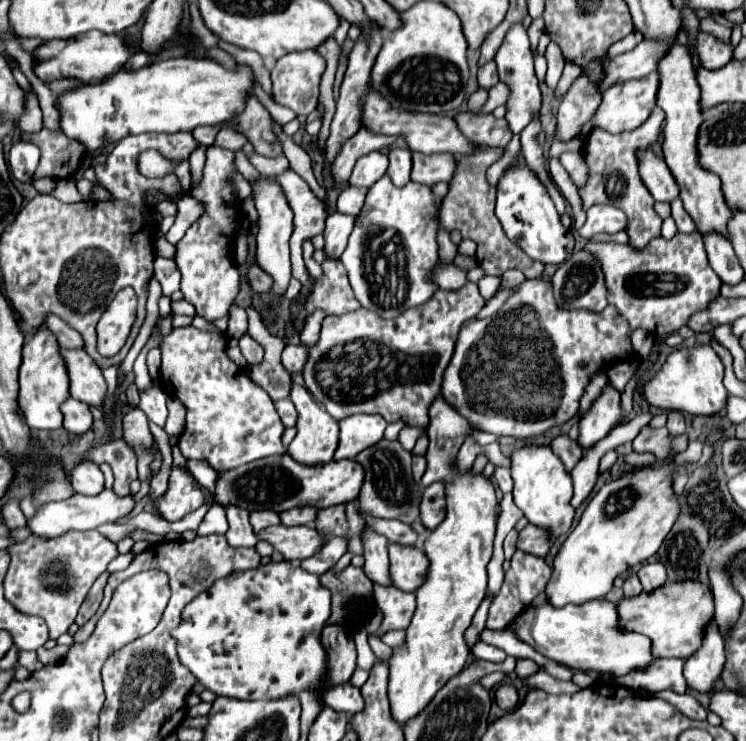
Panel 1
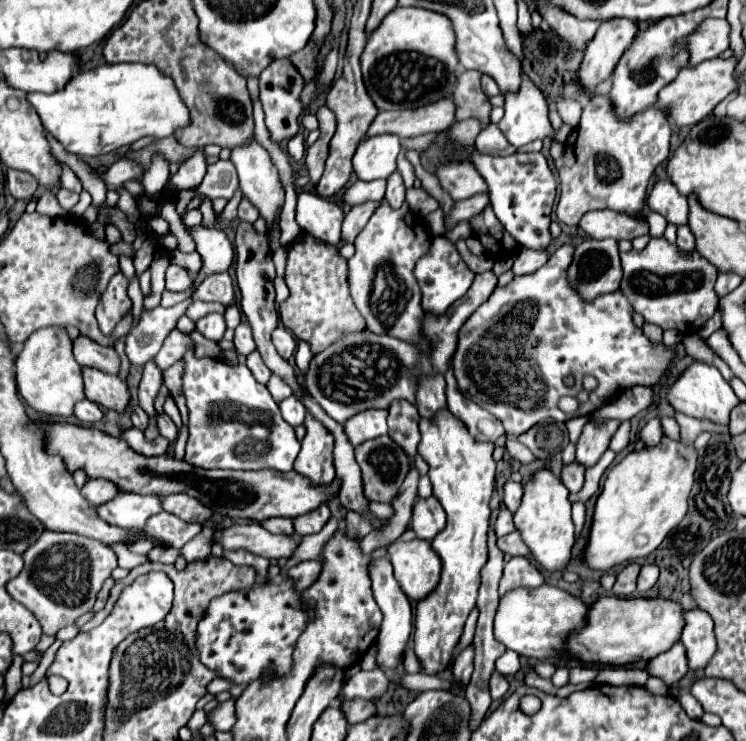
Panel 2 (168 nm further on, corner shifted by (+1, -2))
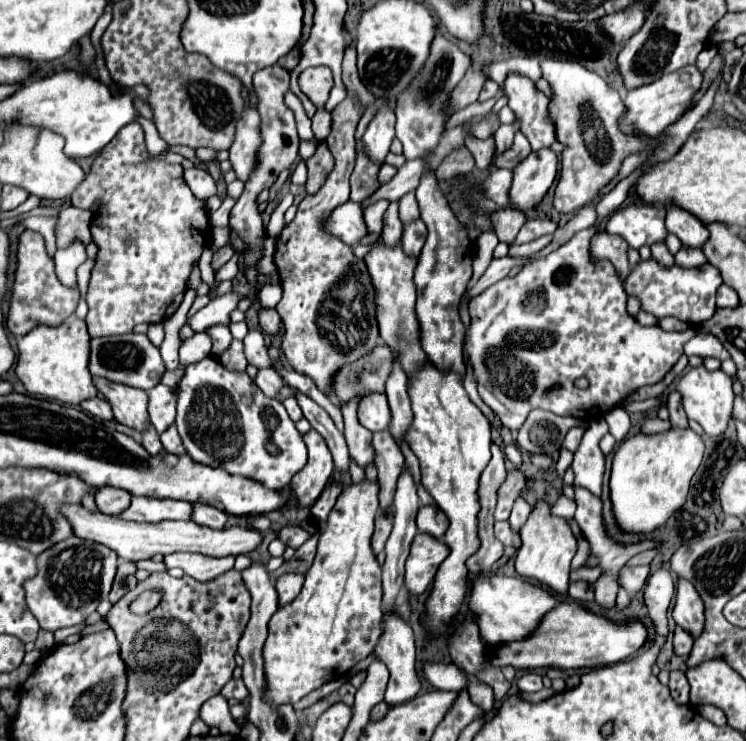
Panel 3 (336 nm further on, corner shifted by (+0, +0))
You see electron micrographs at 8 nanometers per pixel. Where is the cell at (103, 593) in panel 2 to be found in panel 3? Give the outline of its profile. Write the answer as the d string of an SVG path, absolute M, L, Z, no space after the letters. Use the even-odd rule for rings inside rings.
M118 560L118 572L116 572L116 578L114 578L114 586L112 586L112 592L110 592L110 602L118 602L124 594L128 594L130 590L136 588L138 584L138 578L136 578L136 564L128 562L128 560Z

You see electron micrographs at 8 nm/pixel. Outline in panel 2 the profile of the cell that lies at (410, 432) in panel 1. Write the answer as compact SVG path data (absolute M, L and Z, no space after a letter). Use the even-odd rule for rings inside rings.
M441 410L433 422L419 424L421 442L417 452L429 464L433 496L441 502L447 524L431 540L431 548L439 554L443 570L439 584L417 602L413 648L421 664L421 674L439 674L453 660L461 640L465 620L475 608L475 592L479 592L479 572L487 562L487 532L491 516L491 496L495 484L495 462L491 458L493 444L477 442L467 428L449 412Z

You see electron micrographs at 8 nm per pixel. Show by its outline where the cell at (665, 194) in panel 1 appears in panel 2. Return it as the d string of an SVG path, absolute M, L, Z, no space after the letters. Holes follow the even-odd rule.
M671 180L655 182L647 198L647 204L651 210L665 216L667 222L671 224L677 224L677 226L687 224L687 214L689 214L687 198L671 184Z

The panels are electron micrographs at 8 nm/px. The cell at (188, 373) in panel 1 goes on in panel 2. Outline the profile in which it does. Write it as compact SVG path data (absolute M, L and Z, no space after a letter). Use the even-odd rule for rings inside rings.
M187 348L181 362L185 364L183 370L183 396L189 408L189 438L185 460L193 466L215 470L215 468L229 468L229 470L261 470L273 468L287 472L293 468L293 460L299 454L299 440L295 438L293 426L289 426L279 412L277 402L271 398L269 390L251 376L251 370L241 364L227 364L221 358L197 358L193 348Z

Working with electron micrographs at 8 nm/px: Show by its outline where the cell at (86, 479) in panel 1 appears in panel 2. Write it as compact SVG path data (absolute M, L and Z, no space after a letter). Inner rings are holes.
M87 478L85 486L81 488L81 494L83 494L83 498L87 498L87 502L91 506L101 506L107 500L111 500L111 498L117 496L117 488L109 480L103 480L103 478Z

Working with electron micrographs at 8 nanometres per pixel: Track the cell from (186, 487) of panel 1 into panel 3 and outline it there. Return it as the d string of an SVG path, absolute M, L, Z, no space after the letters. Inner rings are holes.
M196 504L194 506L194 516L192 520L200 526L208 526L208 528L224 528L226 522L228 522L228 514L224 514L222 510L214 508L214 506L208 506L208 504Z

